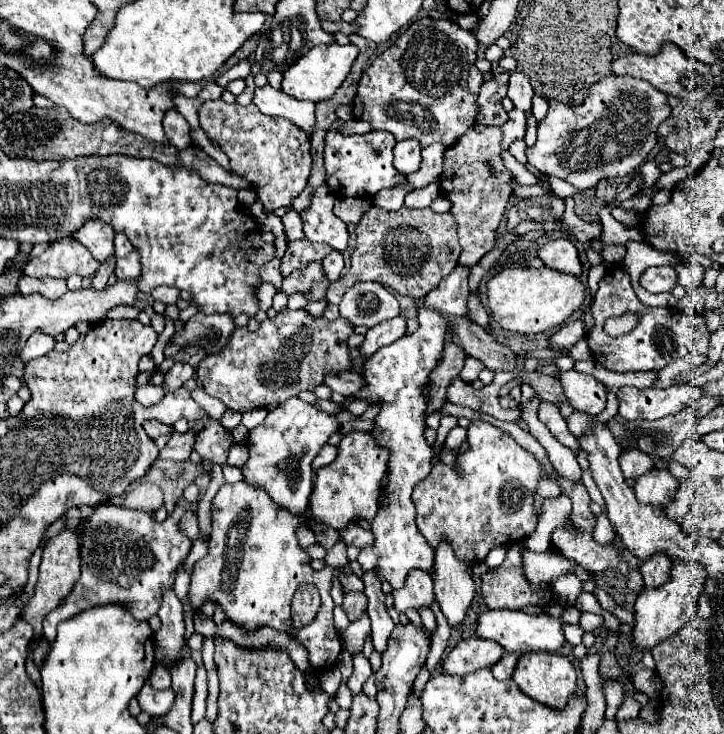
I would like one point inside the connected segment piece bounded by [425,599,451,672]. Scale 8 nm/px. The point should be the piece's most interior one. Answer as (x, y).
(439, 640)

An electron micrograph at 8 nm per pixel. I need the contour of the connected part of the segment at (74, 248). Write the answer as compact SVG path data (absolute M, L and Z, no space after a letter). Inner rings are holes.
M75 238L57 240L51 244L47 252L29 260L25 266L25 274L31 278L67 278L71 274L79 274L83 278L93 278L99 268L99 262L93 260L91 252L83 248Z

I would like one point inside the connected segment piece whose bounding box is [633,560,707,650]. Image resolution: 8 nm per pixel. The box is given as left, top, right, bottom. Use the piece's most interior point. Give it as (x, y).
(660, 612)

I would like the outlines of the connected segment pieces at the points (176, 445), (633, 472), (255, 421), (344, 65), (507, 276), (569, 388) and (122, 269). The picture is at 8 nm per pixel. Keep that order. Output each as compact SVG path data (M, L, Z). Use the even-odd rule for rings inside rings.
M189 428L187 432L179 434L173 432L167 446L159 452L159 458L169 458L169 460L189 460L191 452L193 452L193 444L197 440L197 430Z
M625 450L619 456L619 464L621 464L621 472L627 480L635 480L653 468L653 460L641 450Z
M261 408L261 410L251 410L251 412L245 412L245 414L243 414L243 420L241 420L241 424L243 424L243 426L247 426L247 428L251 430L251 428L259 426L259 424L265 420L265 416L267 416L267 410L265 410L265 408Z
M333 42L333 44L315 46L303 58L299 58L297 64L293 64L287 72L283 72L283 82L281 82L283 92L297 98L297 100L311 100L311 102L327 100L343 84L351 66L355 64L357 56L359 56L359 48L355 44L341 46L341 44Z
M507 268L489 280L489 308L493 318L509 332L541 334L561 326L585 302L585 286L573 274L551 268Z
M569 370L561 372L559 380L565 390L565 396L569 398L569 404L575 410L583 410L587 414L599 414L605 410L609 388L595 380L593 376Z
M133 248L133 252L127 254L123 260L117 260L115 274L117 278L137 278L141 274L141 258L137 248Z

